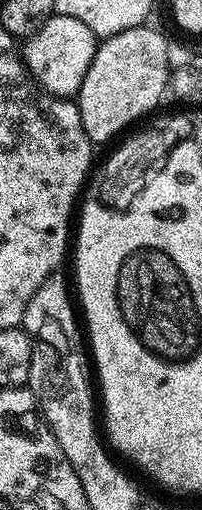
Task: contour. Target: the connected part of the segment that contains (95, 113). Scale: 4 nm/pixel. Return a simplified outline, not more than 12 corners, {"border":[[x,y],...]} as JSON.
{"border":[[151,24],[96,45],[77,95],[92,143],[134,127],[168,93]]}

